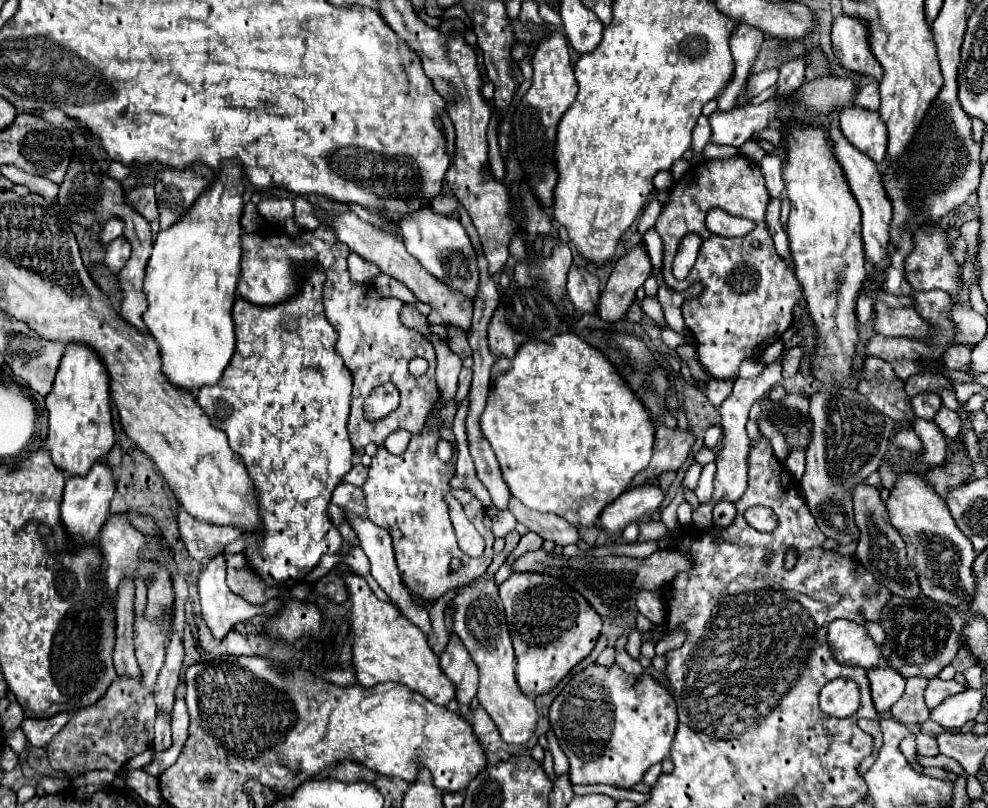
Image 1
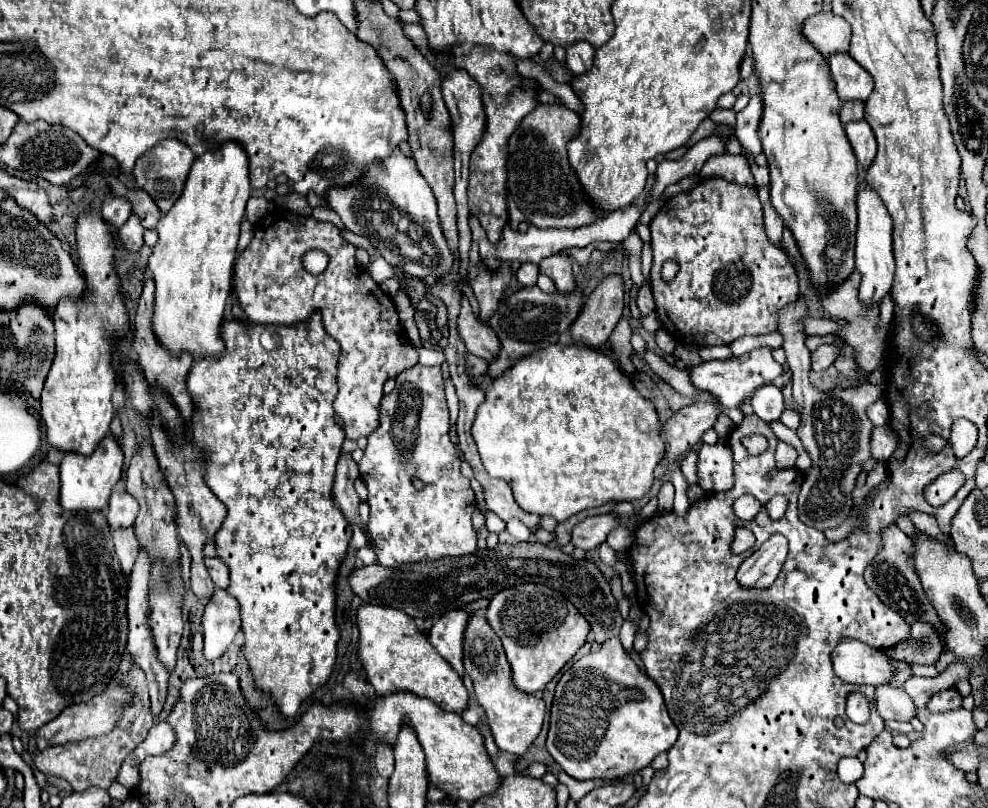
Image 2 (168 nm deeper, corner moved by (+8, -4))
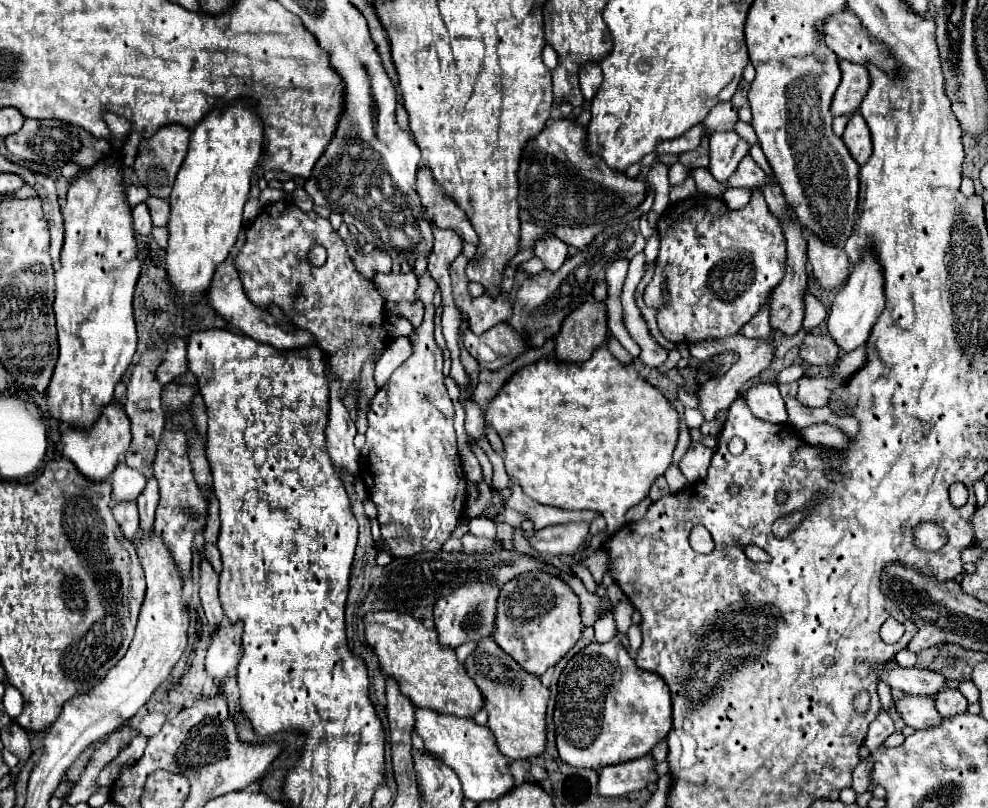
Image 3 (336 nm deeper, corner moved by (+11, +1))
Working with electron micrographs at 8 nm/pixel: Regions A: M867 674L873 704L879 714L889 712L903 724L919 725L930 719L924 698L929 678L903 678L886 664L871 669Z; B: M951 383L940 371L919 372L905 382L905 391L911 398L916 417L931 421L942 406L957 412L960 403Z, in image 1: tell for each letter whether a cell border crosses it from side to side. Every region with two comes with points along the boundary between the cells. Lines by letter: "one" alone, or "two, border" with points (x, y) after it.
A: two, border (906, 678), (904, 691), (892, 705), (890, 712)
B: two, border (911, 398), (920, 392), (932, 391), (940, 398), (942, 405)

